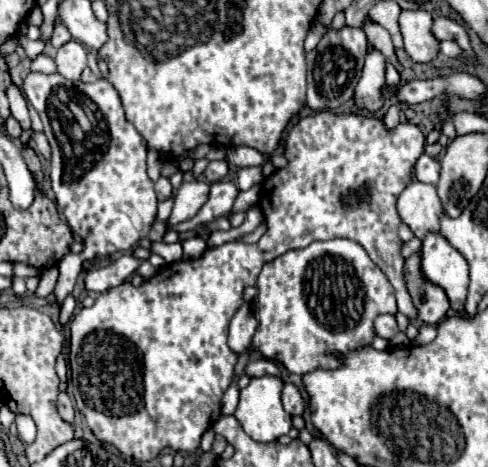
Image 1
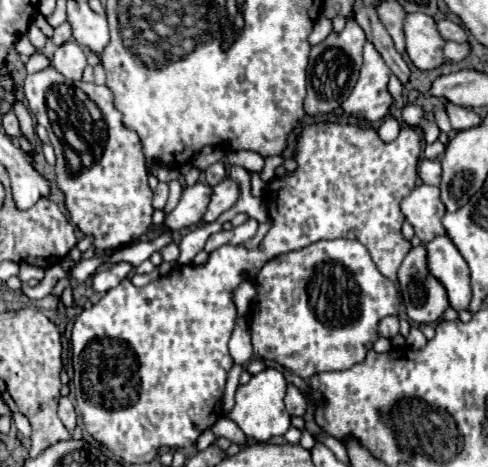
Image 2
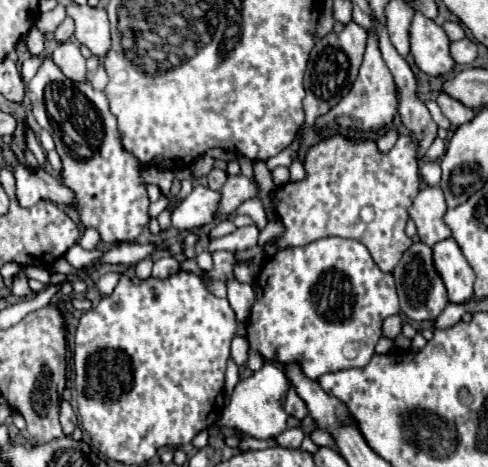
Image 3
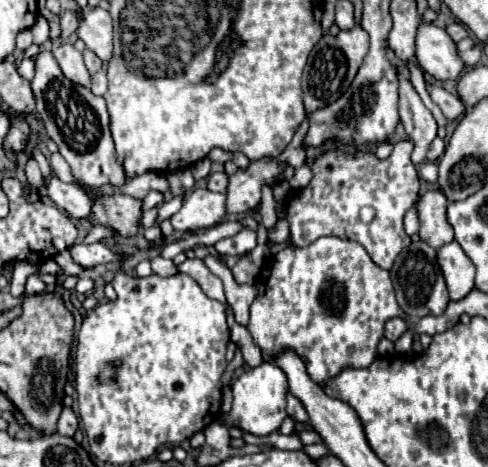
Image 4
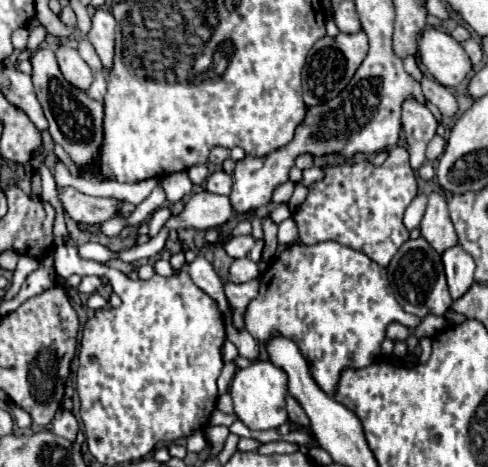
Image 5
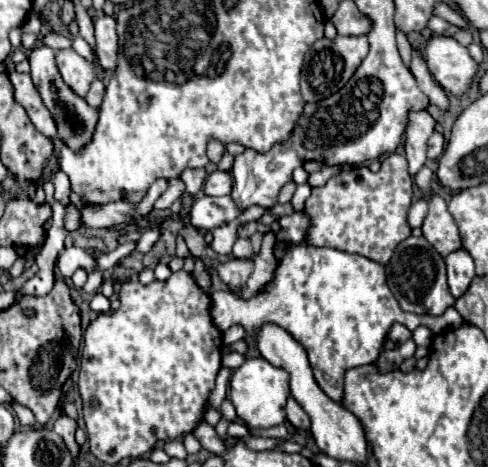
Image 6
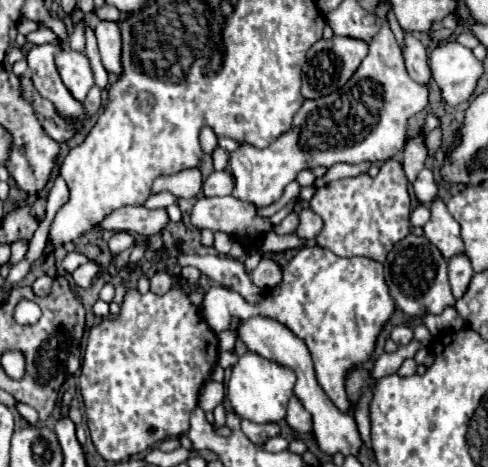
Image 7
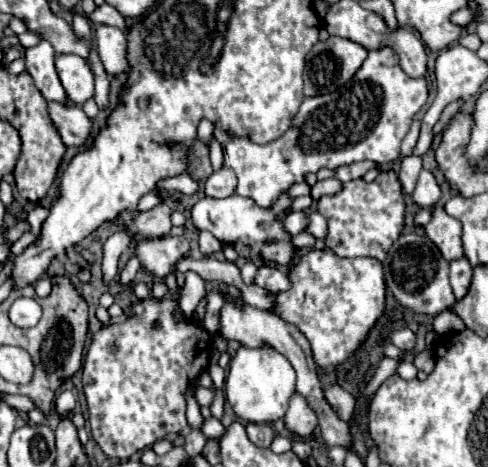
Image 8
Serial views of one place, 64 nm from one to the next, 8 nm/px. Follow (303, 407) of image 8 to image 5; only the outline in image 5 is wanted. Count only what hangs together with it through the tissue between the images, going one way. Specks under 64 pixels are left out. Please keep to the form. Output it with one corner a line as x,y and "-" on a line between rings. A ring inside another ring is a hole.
286,396
286,410
288,410
288,420
298,424
298,426
308,426
308,416
306,412
302,410
302,406
292,398
292,396

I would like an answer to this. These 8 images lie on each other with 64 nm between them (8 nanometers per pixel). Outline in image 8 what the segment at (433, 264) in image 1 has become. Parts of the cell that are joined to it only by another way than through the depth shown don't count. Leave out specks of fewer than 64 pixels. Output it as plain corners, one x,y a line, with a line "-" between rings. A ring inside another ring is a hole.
460,258
460,260
450,262
450,284
458,300
466,296
470,282
472,282
472,266
468,264
468,260

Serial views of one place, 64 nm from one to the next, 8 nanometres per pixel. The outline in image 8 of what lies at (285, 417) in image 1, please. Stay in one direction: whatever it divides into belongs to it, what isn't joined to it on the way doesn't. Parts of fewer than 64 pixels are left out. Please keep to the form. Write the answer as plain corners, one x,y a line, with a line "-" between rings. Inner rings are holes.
240,346
234,358
230,360
230,370
226,376
224,390
226,390
226,400
238,418
246,422
264,424
264,422
276,422
286,414
288,402
296,392
294,384
296,384
296,372
292,364
272,346
260,346
260,348

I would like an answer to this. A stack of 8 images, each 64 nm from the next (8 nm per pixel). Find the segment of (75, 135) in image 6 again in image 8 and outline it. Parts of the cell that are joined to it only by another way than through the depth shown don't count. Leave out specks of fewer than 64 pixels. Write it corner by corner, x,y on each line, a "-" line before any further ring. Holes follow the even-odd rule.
40,40
36,46
26,48
24,52
24,62
28,74
34,78
36,88
42,92
46,100
58,100
58,102
68,102
64,96
64,88
58,80
56,68
54,68
54,48
46,40

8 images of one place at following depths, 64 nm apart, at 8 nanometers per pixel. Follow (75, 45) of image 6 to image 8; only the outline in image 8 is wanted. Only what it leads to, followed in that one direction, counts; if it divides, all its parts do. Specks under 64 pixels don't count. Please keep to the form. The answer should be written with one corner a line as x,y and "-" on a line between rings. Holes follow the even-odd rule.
74,12
72,28
74,28
74,32
76,32
80,38
90,38
90,36
92,36
92,30
90,30
90,24
88,24
88,18
86,18
84,14

